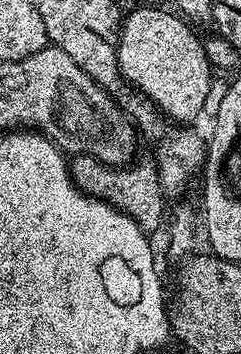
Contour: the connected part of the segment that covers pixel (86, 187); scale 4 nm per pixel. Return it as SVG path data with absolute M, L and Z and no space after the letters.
M79 153L69 162L68 168L74 186L82 190L87 197L106 201L113 209L128 214L148 235L154 235L161 225L163 228L164 218L168 213L168 205L166 209L168 197L162 188L162 181L158 178L158 170L153 164L133 165L129 167L106 165L103 161L88 156L87 153Z

